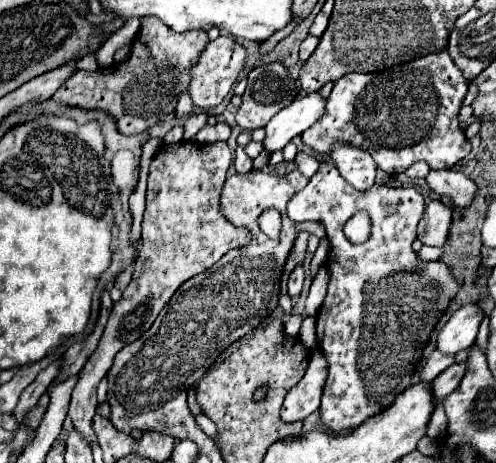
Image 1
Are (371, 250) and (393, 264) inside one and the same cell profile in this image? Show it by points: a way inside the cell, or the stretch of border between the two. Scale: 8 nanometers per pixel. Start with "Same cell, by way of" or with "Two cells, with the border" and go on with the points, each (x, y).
Same cell, by way of (379, 264)

